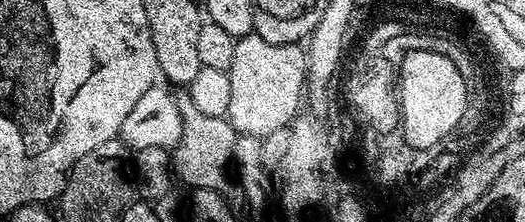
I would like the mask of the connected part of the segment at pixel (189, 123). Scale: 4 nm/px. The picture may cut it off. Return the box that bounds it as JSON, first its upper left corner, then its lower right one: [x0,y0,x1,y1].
[171,91,239,191]

